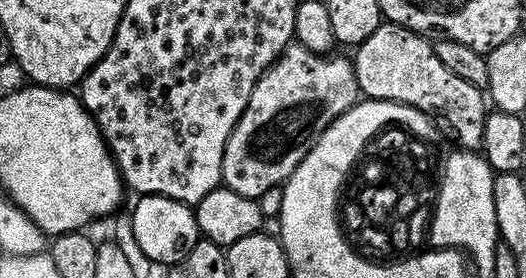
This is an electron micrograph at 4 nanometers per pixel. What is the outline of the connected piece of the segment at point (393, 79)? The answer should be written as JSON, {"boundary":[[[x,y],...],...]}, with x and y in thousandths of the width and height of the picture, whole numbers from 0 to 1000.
{"boundary":[[[730,76],[717,115],[702,129],[702,144],[679,169],[673,194],[671,234],[684,342],[793,388],[821,428],[837,442],[842,435],[878,536],[903,547],[916,529],[922,432],[930,406],[920,327],[899,317],[899,302],[854,259],[854,245],[831,216],[825,162],[806,126],[787,122],[753,79]]]}

